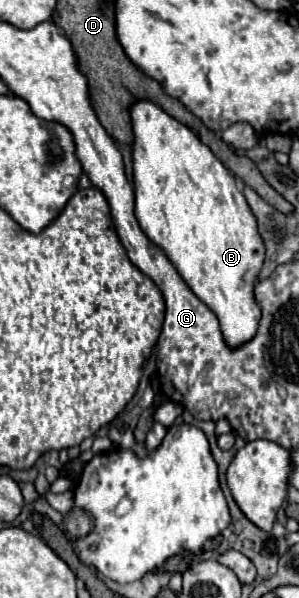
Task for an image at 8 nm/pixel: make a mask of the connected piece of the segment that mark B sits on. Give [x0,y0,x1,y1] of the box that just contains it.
[130,99,264,347]

